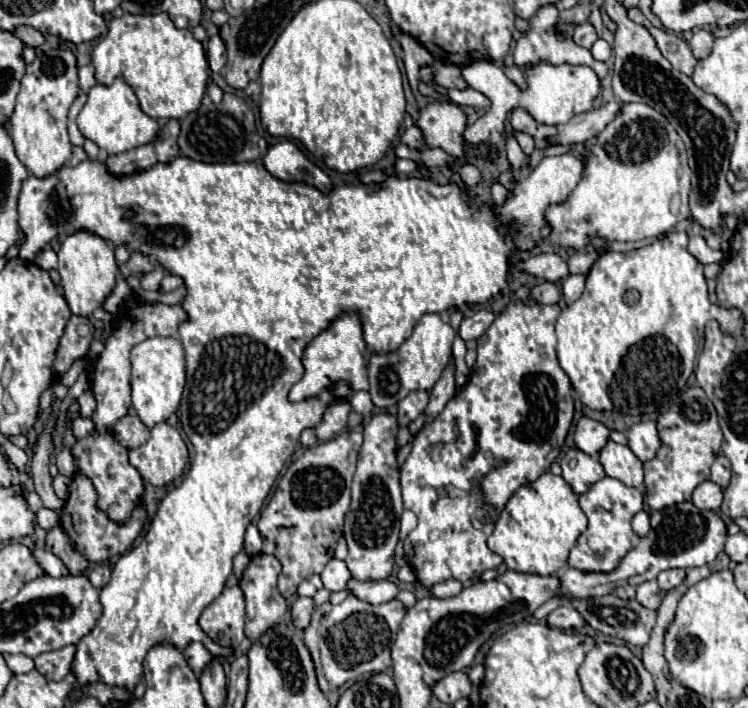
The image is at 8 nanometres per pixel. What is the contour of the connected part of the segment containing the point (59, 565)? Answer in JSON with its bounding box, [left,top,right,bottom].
[32,547,68,577]

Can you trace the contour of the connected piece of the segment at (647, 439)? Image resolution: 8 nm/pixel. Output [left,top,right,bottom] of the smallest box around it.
[628,421,662,461]

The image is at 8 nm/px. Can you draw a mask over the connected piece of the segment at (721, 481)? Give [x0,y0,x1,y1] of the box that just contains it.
[710,453,732,489]

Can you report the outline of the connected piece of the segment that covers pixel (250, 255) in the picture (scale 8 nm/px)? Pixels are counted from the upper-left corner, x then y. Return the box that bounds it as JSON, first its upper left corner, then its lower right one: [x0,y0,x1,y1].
[18,153,584,691]

